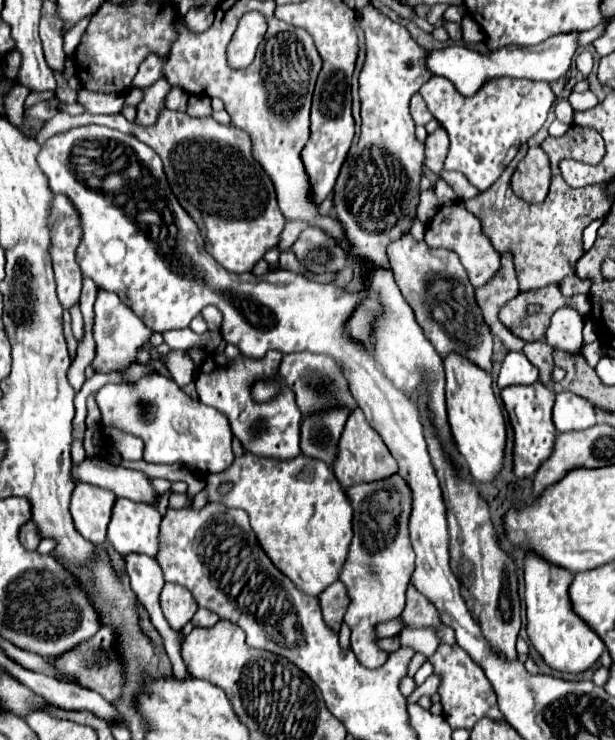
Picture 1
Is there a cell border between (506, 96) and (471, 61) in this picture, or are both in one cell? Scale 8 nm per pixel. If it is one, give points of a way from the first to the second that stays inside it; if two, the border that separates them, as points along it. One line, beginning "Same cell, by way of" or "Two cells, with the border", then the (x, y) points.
Two cells, with the border (491, 79), (510, 77), (517, 79), (528, 79), (533, 81), (544, 81), (549, 83)

